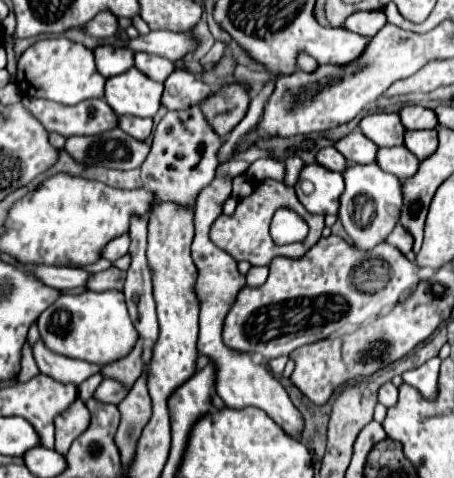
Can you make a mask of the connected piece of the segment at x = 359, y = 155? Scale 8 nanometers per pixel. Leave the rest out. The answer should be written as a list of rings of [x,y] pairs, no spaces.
[[[353,130],[351,134],[343,136],[335,142],[335,148],[345,156],[347,164],[371,164],[375,162],[377,146],[361,134],[361,130]]]

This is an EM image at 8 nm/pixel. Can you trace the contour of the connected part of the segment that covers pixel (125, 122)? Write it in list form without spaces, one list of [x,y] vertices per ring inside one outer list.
[[[119,118],[117,120],[117,126],[131,134],[133,138],[137,140],[145,140],[149,134],[151,134],[151,128],[153,128],[153,122],[151,118]]]

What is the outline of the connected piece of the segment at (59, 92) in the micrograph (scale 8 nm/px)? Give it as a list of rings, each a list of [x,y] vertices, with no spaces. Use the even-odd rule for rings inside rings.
[[[67,38],[39,40],[19,58],[17,86],[23,96],[45,98],[59,104],[77,104],[87,98],[103,98],[105,78],[95,68],[93,52]]]

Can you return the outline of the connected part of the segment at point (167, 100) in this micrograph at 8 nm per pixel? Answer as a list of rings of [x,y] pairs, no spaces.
[[[173,70],[165,80],[165,94],[161,96],[161,106],[167,110],[185,110],[193,104],[201,104],[213,90],[187,70]]]

